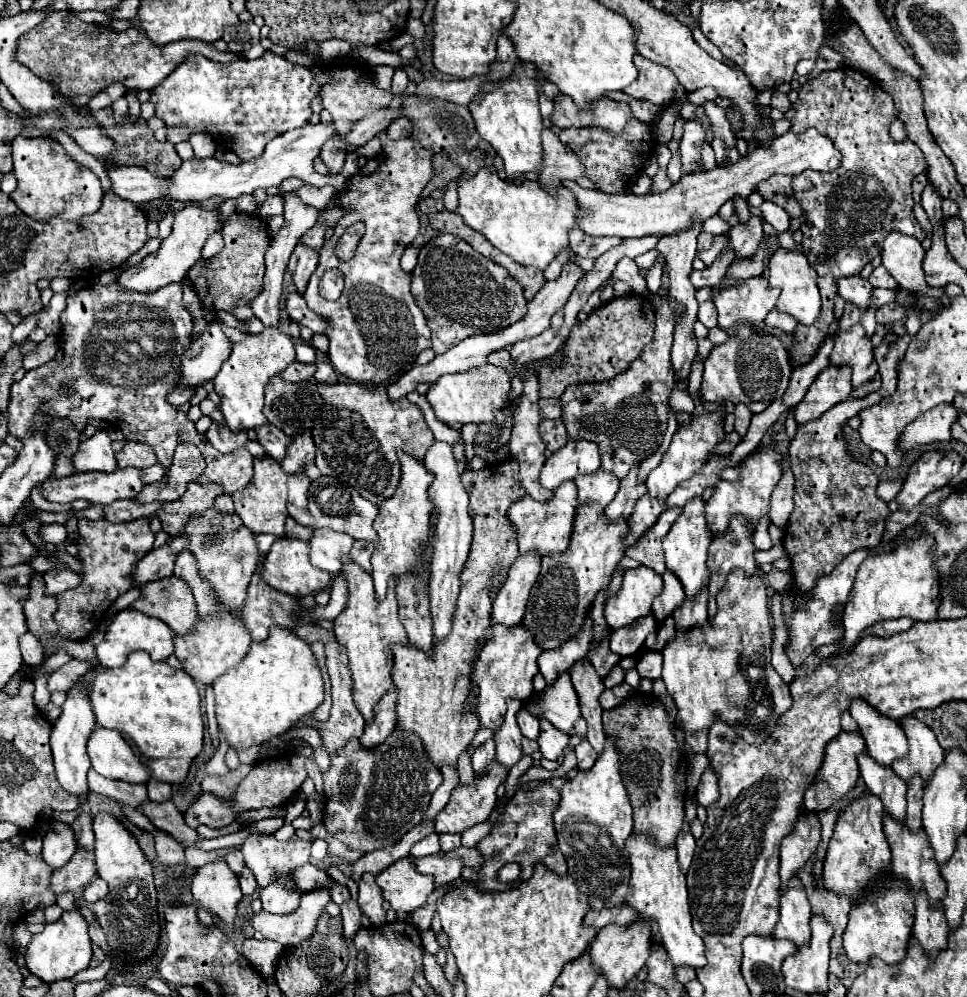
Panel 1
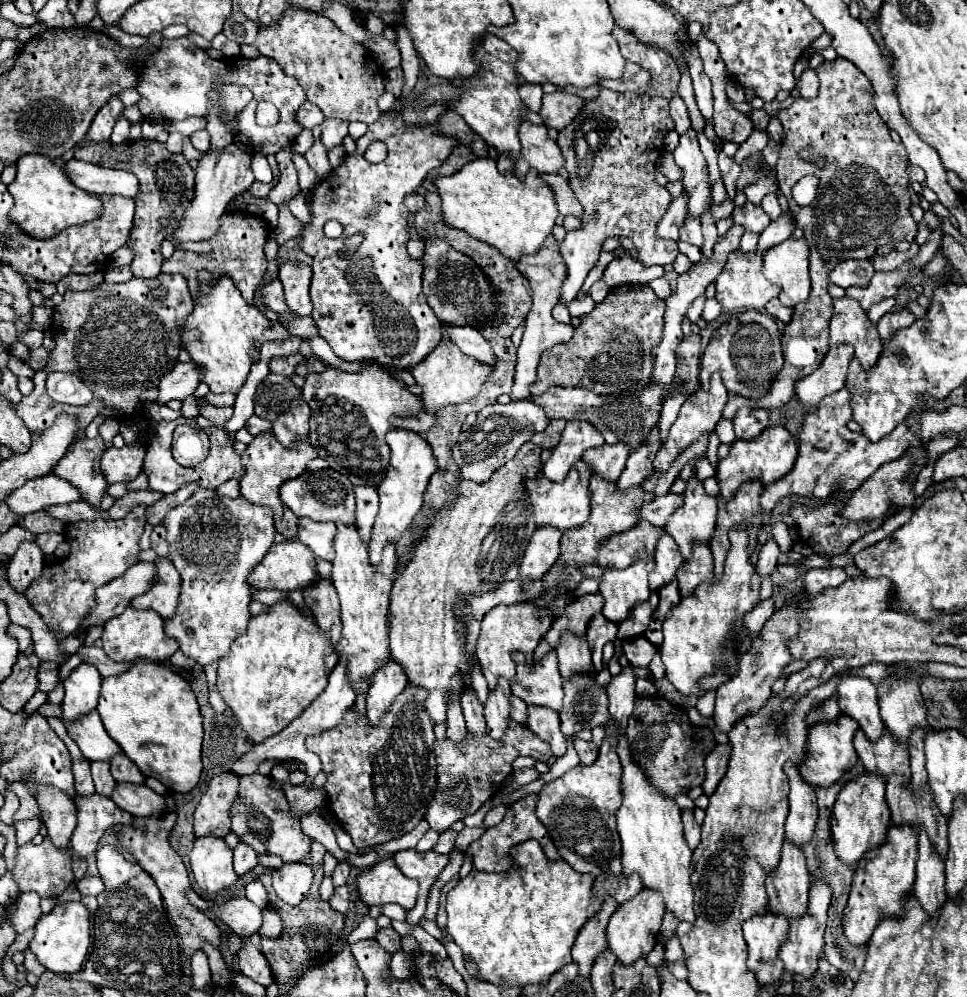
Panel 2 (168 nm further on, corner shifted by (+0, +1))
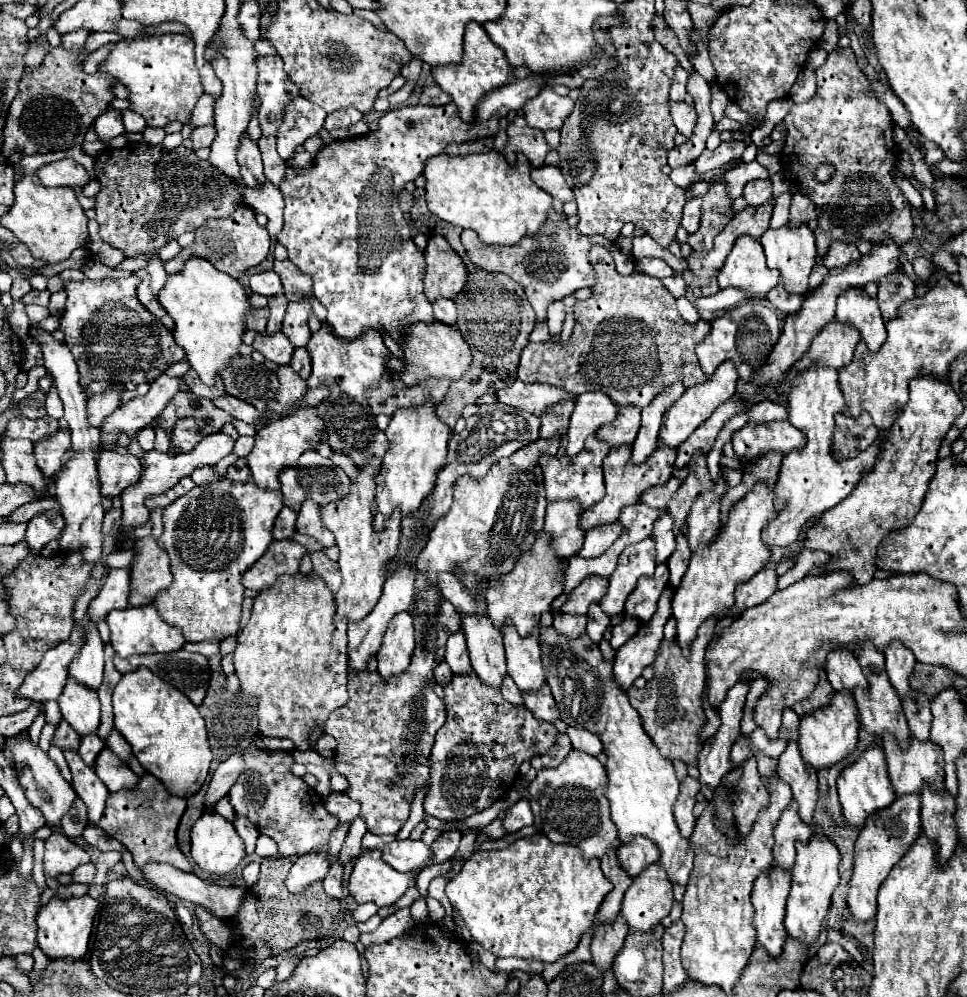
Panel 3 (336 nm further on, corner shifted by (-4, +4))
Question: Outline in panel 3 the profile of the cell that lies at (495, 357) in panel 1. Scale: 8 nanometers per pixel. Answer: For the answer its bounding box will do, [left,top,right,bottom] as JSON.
[433,299,457,325]

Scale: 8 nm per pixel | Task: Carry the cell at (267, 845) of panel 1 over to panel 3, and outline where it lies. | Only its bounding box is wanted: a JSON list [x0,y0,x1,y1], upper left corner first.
[229,749,337,857]

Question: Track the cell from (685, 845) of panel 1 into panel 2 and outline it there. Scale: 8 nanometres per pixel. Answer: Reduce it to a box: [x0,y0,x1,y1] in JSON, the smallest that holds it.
[683,810,701,850]

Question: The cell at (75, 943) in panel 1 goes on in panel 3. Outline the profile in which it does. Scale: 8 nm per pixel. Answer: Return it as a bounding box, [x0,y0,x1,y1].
[37,895,99,959]

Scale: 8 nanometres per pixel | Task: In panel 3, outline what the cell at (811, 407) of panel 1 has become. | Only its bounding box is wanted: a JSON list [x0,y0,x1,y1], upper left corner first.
[795,321,859,371]

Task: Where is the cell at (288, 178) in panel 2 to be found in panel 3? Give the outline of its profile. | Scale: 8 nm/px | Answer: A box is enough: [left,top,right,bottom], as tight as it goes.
[277,97,327,161]

